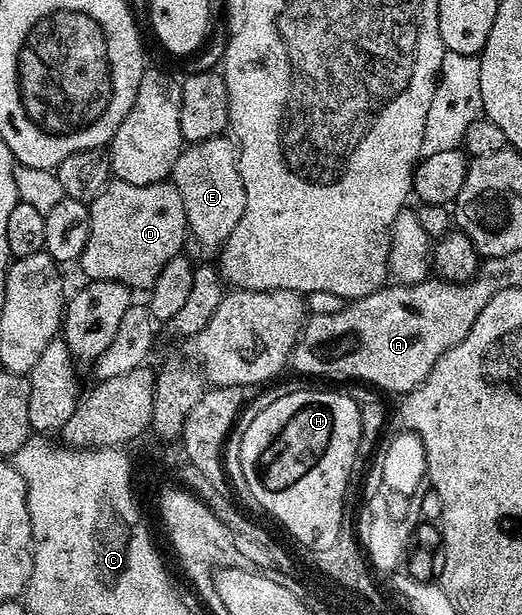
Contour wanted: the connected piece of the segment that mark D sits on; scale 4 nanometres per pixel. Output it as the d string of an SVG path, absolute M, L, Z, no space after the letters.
M114 178L96 199L90 201L88 207L88 246L84 246L80 261L87 281L107 280L120 282L131 290L148 290L167 262L186 247L188 229L184 198L180 198L173 183L136 186Z

